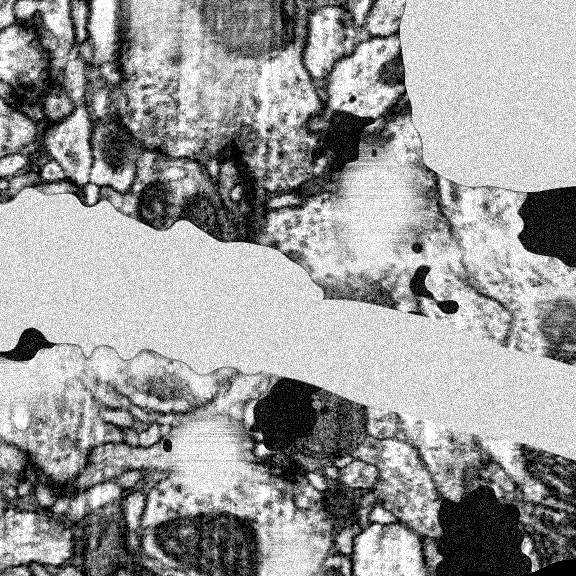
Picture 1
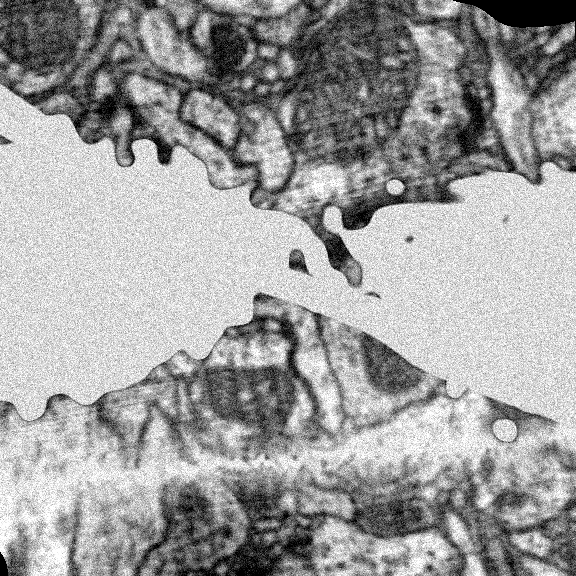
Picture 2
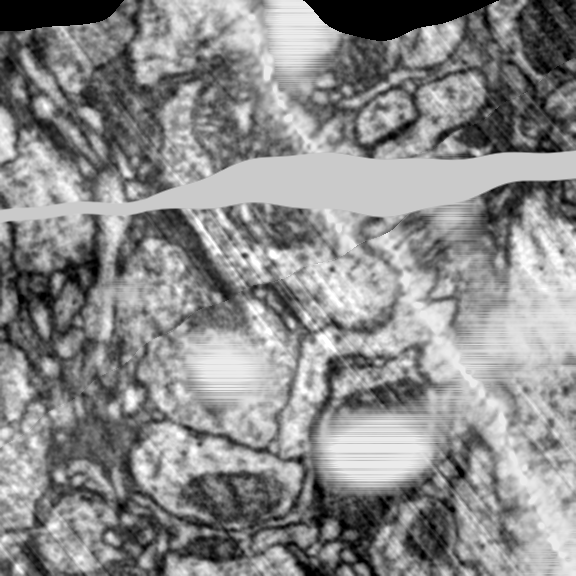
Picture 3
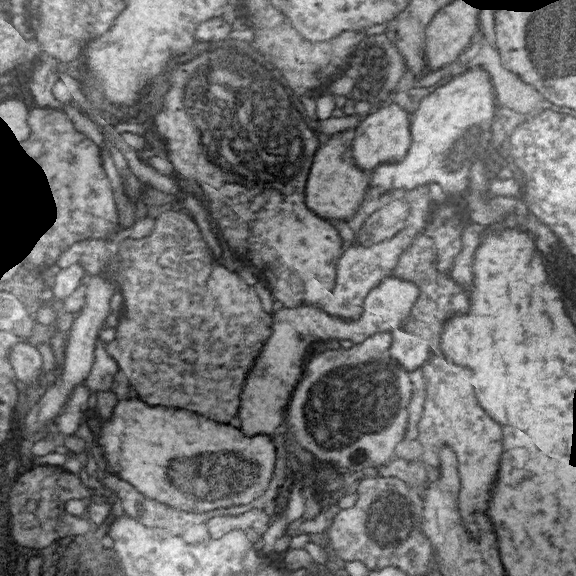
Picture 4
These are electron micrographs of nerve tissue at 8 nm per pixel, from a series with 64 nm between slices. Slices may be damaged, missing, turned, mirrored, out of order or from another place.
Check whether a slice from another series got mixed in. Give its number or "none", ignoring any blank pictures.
none

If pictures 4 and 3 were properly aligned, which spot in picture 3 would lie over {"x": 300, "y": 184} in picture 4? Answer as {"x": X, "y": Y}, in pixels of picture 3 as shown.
{"x": 326, "y": 245}

